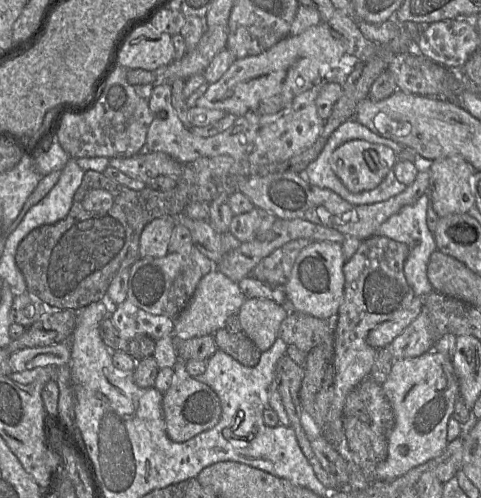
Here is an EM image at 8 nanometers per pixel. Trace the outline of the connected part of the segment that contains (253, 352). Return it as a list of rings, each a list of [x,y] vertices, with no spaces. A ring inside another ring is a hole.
[[[222,328],[213,336],[218,349],[226,352],[242,365],[254,367],[259,363],[262,352],[243,331],[233,334]]]

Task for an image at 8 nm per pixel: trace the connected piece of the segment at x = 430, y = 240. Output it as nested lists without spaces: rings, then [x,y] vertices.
[[[425,193],[415,203],[403,207],[399,212],[389,217],[374,234],[386,236],[410,247],[409,255],[404,264],[404,274],[415,296],[425,296],[434,290],[427,277],[427,265],[429,257],[437,249],[437,245],[434,234],[427,226],[428,204],[429,197]]]

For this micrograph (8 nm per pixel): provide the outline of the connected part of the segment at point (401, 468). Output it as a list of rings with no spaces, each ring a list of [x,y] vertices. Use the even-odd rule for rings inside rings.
[[[434,349],[418,357],[395,361],[387,380],[382,384],[382,389],[392,406],[395,424],[387,436],[387,458],[377,465],[376,478],[379,481],[390,482],[442,454],[448,443],[448,420],[453,413],[455,401],[460,397],[460,389],[452,360]]]

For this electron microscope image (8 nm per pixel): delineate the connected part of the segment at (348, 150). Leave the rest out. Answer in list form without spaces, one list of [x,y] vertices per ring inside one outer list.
[[[349,140],[332,153],[330,166],[345,187],[352,193],[376,188],[396,163],[396,153],[388,146],[365,140]]]

